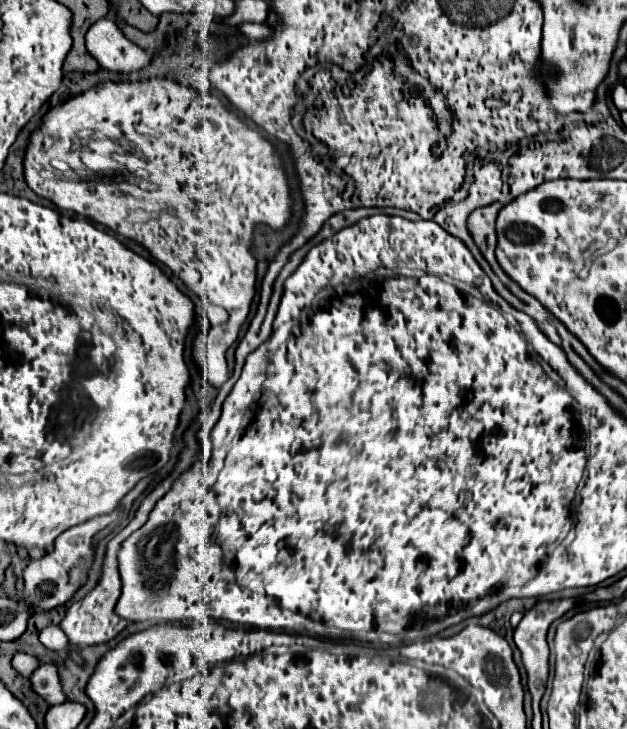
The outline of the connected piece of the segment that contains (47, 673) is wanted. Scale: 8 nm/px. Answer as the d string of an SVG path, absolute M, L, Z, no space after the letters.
M41 664L33 674L31 674L31 684L39 696L43 696L51 706L65 702L65 692L61 688L59 672L55 664Z

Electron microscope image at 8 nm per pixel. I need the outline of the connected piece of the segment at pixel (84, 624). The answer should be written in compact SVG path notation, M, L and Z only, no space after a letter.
M195 440L193 442L187 442L187 448L183 450L183 454L181 454L181 458L179 458L179 462L177 462L177 468L151 492L151 494L147 494L145 496L145 500L141 502L141 506L139 506L139 510L135 512L135 516L133 516L133 520L109 542L109 546L107 546L107 556L105 556L105 562L103 562L103 576L101 576L101 580L99 580L99 584L83 598L83 600L79 600L79 602L75 602L69 610L67 610L67 614L65 614L65 618L63 618L63 622L61 622L61 630L67 634L67 638L69 638L69 642L71 644L75 644L75 646L91 646L91 644L103 644L103 642L109 642L109 640L113 640L119 632L123 632L125 628L127 628L127 620L125 618L121 618L121 616L117 616L115 614L115 604L117 604L117 600L119 600L119 596L121 596L121 578L119 578L119 562L117 562L117 552L121 550L121 544L135 532L135 530L139 530L145 522L147 522L147 516L149 516L149 512L153 510L153 506L155 506L155 502L159 500L159 498L163 498L167 492L169 492L169 488L171 488L171 484L173 484L173 480L181 474L181 472L185 472L195 460L197 460L197 454L199 454L199 450L195 450Z

